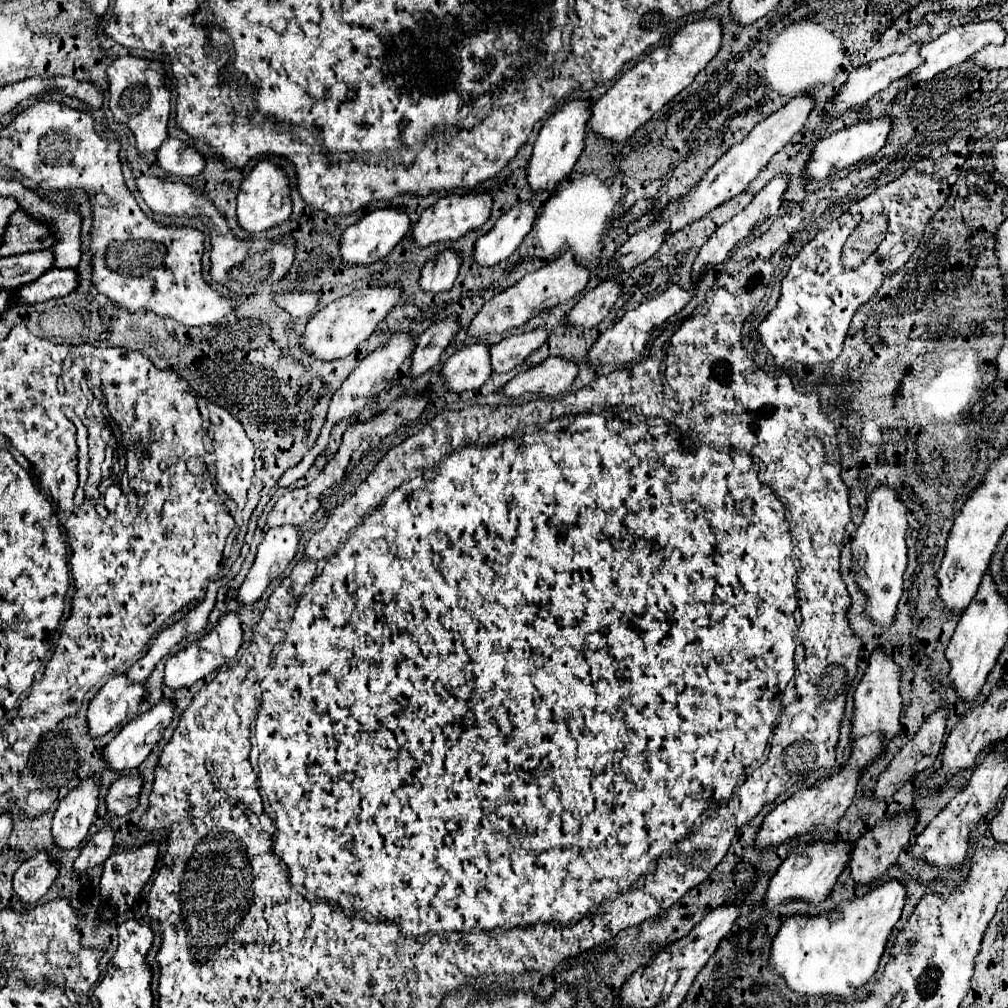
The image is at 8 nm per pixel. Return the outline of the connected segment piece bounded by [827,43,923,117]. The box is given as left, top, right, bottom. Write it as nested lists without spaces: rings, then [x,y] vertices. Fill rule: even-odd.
[[[913,43],[913,45],[911,45],[905,53],[901,53],[901,55],[891,55],[891,57],[885,57],[885,59],[879,59],[879,61],[871,61],[871,63],[867,63],[867,65],[855,69],[855,71],[849,75],[849,81],[843,85],[841,95],[835,97],[835,101],[827,105],[827,113],[833,115],[833,117],[841,117],[847,109],[865,105],[873,95],[877,95],[879,91],[883,91],[883,89],[885,89],[889,83],[893,83],[895,79],[909,75],[913,69],[917,69],[917,67],[923,63],[923,59],[919,57],[921,45],[923,45],[923,43]]]

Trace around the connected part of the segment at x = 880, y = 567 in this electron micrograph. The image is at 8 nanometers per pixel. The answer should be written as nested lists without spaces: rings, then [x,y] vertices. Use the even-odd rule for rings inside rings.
[[[877,485],[867,497],[867,511],[863,523],[857,529],[857,535],[851,543],[853,549],[853,567],[857,573],[859,587],[867,593],[867,615],[879,625],[889,627],[895,619],[897,603],[903,591],[903,573],[907,569],[907,507],[899,501],[899,495],[889,485]]]

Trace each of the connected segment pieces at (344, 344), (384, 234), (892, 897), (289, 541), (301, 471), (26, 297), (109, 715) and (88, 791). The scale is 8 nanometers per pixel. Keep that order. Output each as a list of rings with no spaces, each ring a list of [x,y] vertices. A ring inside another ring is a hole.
[[[391,283],[383,287],[365,287],[365,289],[349,293],[347,297],[341,297],[329,303],[325,309],[317,311],[309,319],[305,335],[303,335],[303,347],[309,351],[311,357],[325,359],[325,361],[333,361],[333,359],[351,355],[365,339],[373,335],[377,325],[397,305],[401,291],[403,291],[401,283]]]
[[[403,207],[373,209],[359,223],[351,225],[341,235],[341,249],[339,251],[341,251],[341,257],[345,263],[371,265],[371,263],[383,259],[407,233],[409,233],[409,213]]]
[[[889,879],[881,883],[879,887],[871,889],[869,893],[855,897],[853,901],[843,903],[843,911],[833,913],[821,913],[821,915],[791,915],[787,917],[779,933],[773,939],[771,949],[771,967],[781,973],[787,981],[787,985],[797,993],[809,993],[809,995],[823,995],[829,993],[839,999],[849,999],[861,985],[865,985],[877,971],[879,959],[885,951],[887,937],[895,923],[901,917],[903,905],[905,905],[905,887],[897,879]]]
[[[285,525],[285,527],[271,527],[259,549],[255,563],[239,589],[241,603],[255,603],[263,591],[287,569],[293,561],[299,545],[299,527]]]
[[[403,331],[403,333],[395,333],[383,347],[379,347],[379,349],[375,349],[371,355],[367,355],[365,359],[361,359],[359,361],[359,365],[351,371],[351,375],[343,381],[343,385],[337,389],[337,393],[333,395],[333,399],[331,399],[331,405],[329,405],[329,411],[327,411],[327,417],[325,421],[325,425],[323,425],[323,429],[321,429],[321,433],[319,433],[319,437],[317,437],[317,441],[315,441],[315,445],[311,447],[311,451],[307,451],[305,453],[305,459],[302,459],[297,465],[294,467],[288,469],[276,482],[274,487],[269,491],[269,493],[261,497],[258,505],[256,506],[255,510],[253,511],[250,521],[248,523],[248,529],[245,536],[245,542],[241,549],[240,556],[238,558],[238,561],[236,562],[242,562],[245,557],[250,552],[250,545],[253,541],[254,533],[257,528],[257,521],[260,515],[262,514],[265,506],[271,499],[271,497],[274,495],[274,493],[279,488],[287,488],[291,484],[295,483],[295,481],[302,478],[306,472],[309,470],[309,467],[311,467],[315,459],[317,459],[317,455],[327,447],[329,442],[329,437],[331,434],[331,429],[333,429],[333,425],[337,423],[337,421],[341,421],[341,419],[347,419],[347,417],[351,417],[355,411],[359,411],[369,399],[373,399],[375,397],[375,393],[379,393],[379,391],[383,391],[383,387],[387,385],[387,381],[399,371],[399,367],[403,365],[403,361],[413,353],[413,349],[415,349],[415,339],[407,333],[407,331]]]
[[[51,269],[35,283],[19,287],[19,303],[37,303],[53,297],[65,297],[79,287],[77,269]]]
[[[115,675],[111,677],[103,687],[101,691],[93,697],[91,705],[89,705],[89,733],[91,737],[101,737],[105,733],[109,733],[111,729],[115,729],[117,725],[125,723],[129,719],[129,713],[137,713],[139,711],[139,705],[145,697],[145,683],[133,683],[127,679],[127,675]]]
[[[89,777],[59,803],[53,817],[53,839],[59,849],[77,849],[87,837],[99,805],[99,789],[101,779]]]

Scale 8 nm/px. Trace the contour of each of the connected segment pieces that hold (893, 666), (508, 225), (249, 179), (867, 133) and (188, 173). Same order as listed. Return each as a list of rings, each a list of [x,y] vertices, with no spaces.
[[[877,647],[871,657],[869,657],[869,667],[857,685],[855,691],[855,713],[853,713],[853,729],[851,729],[851,739],[873,733],[873,731],[883,731],[885,733],[885,743],[893,739],[899,731],[899,711],[901,711],[901,695],[899,695],[899,681],[901,681],[901,669],[899,663],[891,659],[891,655],[885,653],[883,647]]]
[[[523,199],[503,213],[497,225],[475,243],[475,261],[479,265],[491,267],[507,259],[527,237],[535,221],[535,207],[531,201]]]
[[[269,159],[259,161],[239,187],[239,195],[237,195],[239,225],[251,235],[261,233],[265,229],[271,229],[271,227],[287,221],[291,215],[291,207],[293,207],[291,189],[289,189],[289,179],[287,179],[285,171],[277,165],[273,165]]]
[[[879,115],[875,119],[861,119],[859,123],[851,125],[851,127],[845,127],[841,131],[835,131],[827,137],[823,137],[815,149],[813,149],[813,155],[811,155],[811,161],[807,163],[805,167],[805,177],[807,179],[817,179],[817,181],[823,181],[827,179],[829,175],[833,175],[835,171],[841,171],[843,167],[851,167],[855,163],[859,163],[861,159],[869,157],[869,155],[875,155],[887,141],[887,135],[891,131],[891,123],[893,119],[889,115]]]
[[[167,139],[159,151],[159,167],[167,175],[193,177],[205,169],[205,155],[199,153],[193,145],[187,145],[179,139]]]

